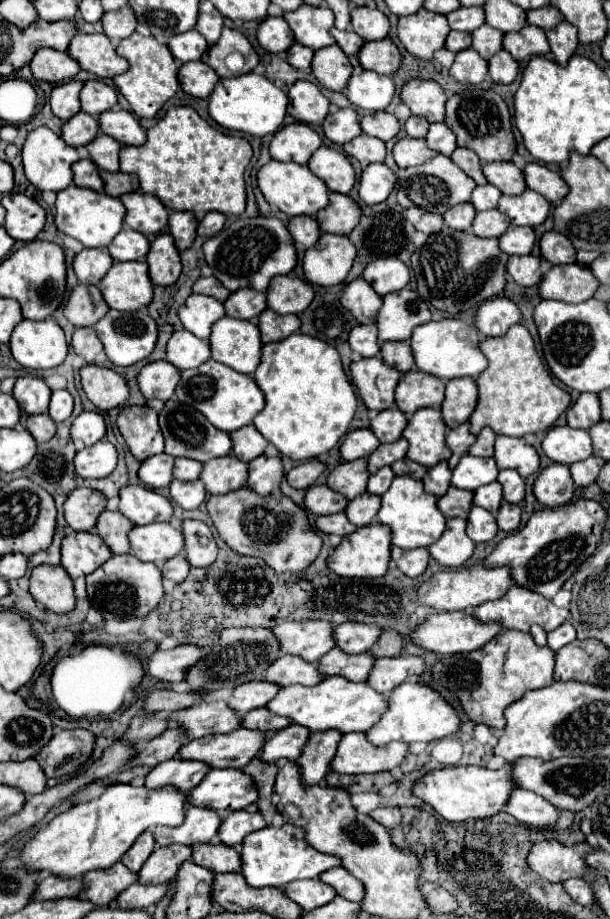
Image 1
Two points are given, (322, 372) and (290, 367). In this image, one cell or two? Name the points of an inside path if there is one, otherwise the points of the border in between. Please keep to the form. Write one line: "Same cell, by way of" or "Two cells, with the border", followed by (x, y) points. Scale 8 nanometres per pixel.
Same cell, by way of (323, 376), (307, 369)

